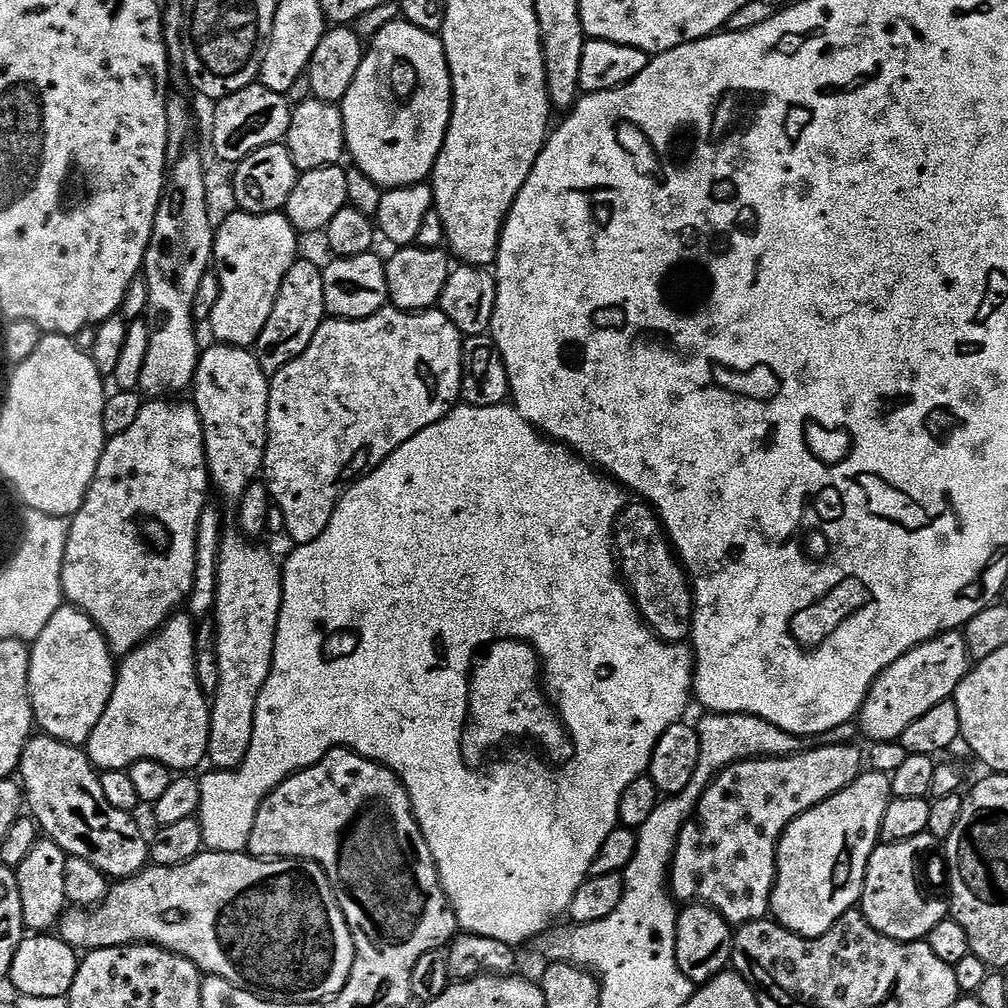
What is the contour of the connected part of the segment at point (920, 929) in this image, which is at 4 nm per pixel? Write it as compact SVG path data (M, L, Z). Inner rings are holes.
M928 831L918 838L910 838L906 842L876 845L874 854L868 863L864 879L864 893L860 896L859 911L878 930L878 934L886 934L886 938L911 942L924 940L938 922L949 915L947 903L935 900L924 889L924 880L920 875L924 872L924 859L932 847L937 847L938 841Z

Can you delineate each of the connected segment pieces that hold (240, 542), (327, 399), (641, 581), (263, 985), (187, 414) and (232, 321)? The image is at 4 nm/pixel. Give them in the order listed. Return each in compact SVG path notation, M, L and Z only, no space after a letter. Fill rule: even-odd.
M225 535L221 541L218 594L214 613L220 681L210 704L212 721L207 759L210 764L212 760L211 767L216 770L239 768L246 758L246 750L250 750L250 742L254 738L254 710L258 706L258 694L262 694L262 686L266 686L266 678L272 669L274 642L278 630L278 618L282 610L284 589L281 561L279 559L276 561L266 549L259 548L260 544L253 542L247 536L235 535Z
M385 306L361 320L326 318L318 334L294 362L282 366L268 385L268 448L263 479L268 479L271 503L284 519L293 545L314 542L326 530L338 502L349 487L386 462L414 434L434 426L461 399L465 337L445 312L404 312Z
M647 502L635 503L629 503L616 519L614 551L618 568L644 623L661 640L679 644L692 635L694 597L690 577L680 563L655 508Z
M207 850L195 856L190 862L179 864L173 868L157 868L148 866L143 871L128 879L121 879L113 883L108 889L108 896L99 906L91 911L73 907L65 911L58 925L60 939L71 944L77 950L91 950L93 948L113 948L123 944L157 944L160 948L169 948L179 956L185 956L190 962L194 962L201 973L211 974L238 986L242 990L252 992L256 996L263 996L265 1000L283 1002L289 1000L292 1004L312 1004L315 1000L327 1001L337 996L346 986L350 978L350 970L354 966L356 947L354 938L348 929L348 923L344 921L344 915L340 909L340 903L336 897L336 891L328 881L328 876L317 864L310 860L286 860L283 858L257 858L247 851L242 852L209 852Z
M152 398L149 399L138 414L138 419L130 426L130 430L122 430L122 434L111 437L104 445L104 453L98 462L98 470L88 487L88 496L84 505L71 517L68 529L68 545L64 555L62 568L62 586L64 600L73 608L80 608L100 627L100 632L108 639L108 646L117 657L123 658L134 651L139 644L143 644L156 634L156 631L167 622L168 617L177 611L176 608L185 603L194 586L194 566L196 565L196 535L198 522L204 513L210 492L210 477L208 475L208 455L204 449L204 423L198 414L195 403L183 404L180 398Z
M239 210L233 211L233 216L228 216L224 221L219 221L218 227L214 232L214 243L212 245L212 254L215 263L220 263L218 267L218 275L220 277L220 297L218 298L218 306L214 306L210 317L210 325L212 324L212 332L216 335L215 339L221 344L233 344L235 348L251 349L256 343L256 339L262 334L262 330L266 326L266 322L270 322L270 310L274 310L274 302L278 298L278 294L282 290L282 282L286 278L286 274L290 270L290 266L295 264L298 259L298 253L300 244L298 239L298 233L296 227L289 222L287 215L280 212L267 212L266 214L250 214L249 212L241 212Z

